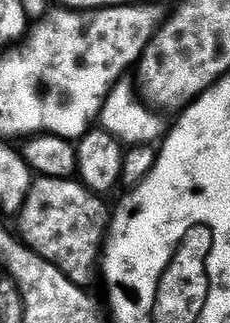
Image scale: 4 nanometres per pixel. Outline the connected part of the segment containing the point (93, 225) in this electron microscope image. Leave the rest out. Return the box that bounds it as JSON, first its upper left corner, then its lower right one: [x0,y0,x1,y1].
[17,177,113,288]

